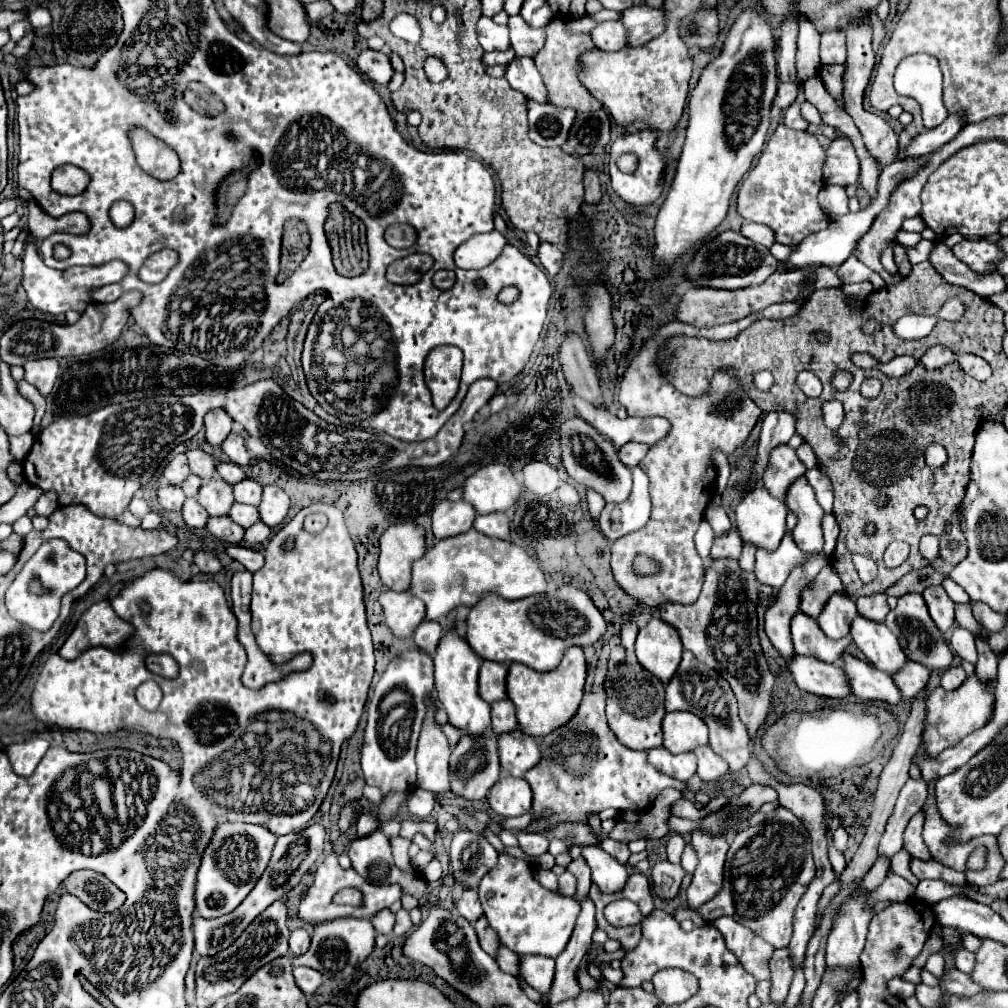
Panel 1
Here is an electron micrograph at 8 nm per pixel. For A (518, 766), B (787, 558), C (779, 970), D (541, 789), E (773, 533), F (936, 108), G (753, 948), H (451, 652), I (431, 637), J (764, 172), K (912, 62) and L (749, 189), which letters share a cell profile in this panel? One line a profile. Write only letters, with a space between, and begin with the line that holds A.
A
B
C
D
E
F K
G
H
I
J L

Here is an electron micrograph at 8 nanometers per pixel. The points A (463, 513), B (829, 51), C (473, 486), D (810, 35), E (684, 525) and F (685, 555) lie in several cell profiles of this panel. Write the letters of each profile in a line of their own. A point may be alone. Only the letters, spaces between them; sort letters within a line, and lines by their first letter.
A
B
C
D
E F

